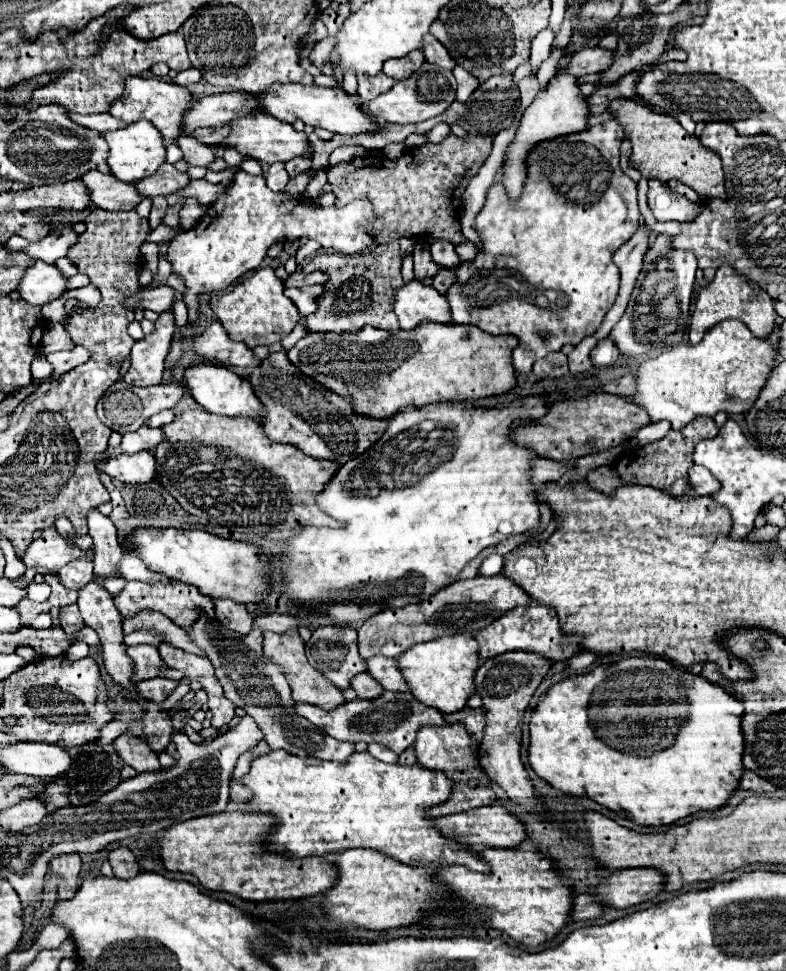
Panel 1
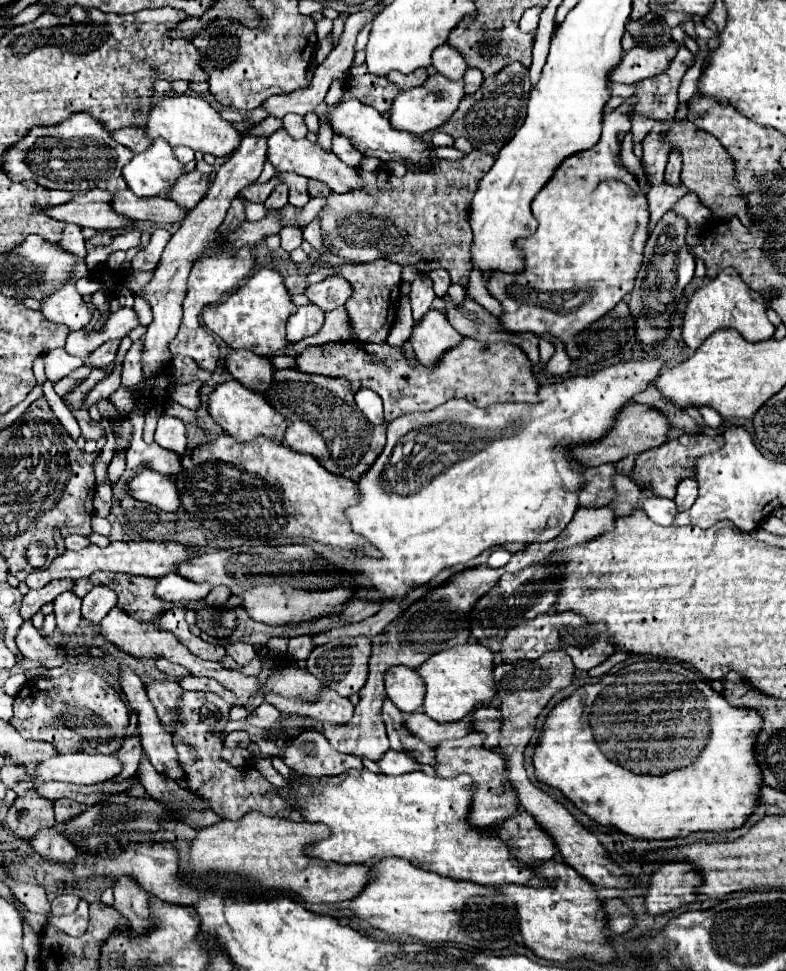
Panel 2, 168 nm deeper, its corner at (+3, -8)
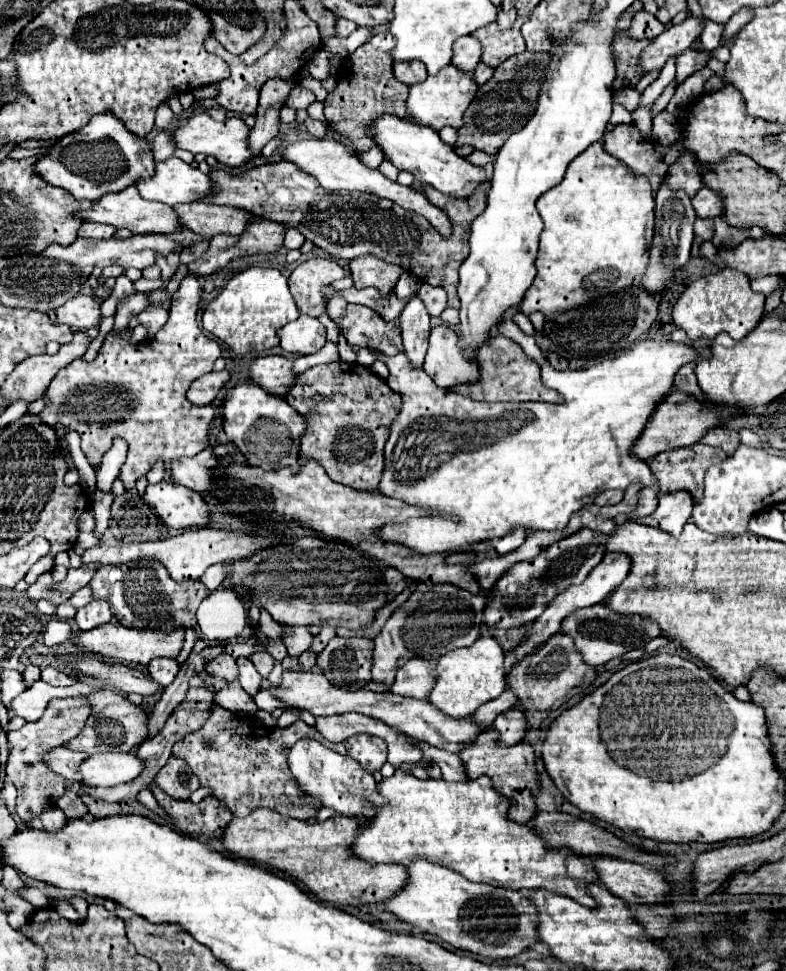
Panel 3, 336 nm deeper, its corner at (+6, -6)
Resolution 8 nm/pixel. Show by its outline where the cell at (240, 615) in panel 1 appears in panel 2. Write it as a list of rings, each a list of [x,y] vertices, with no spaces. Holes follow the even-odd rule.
[[[229,642],[229,644],[225,646],[225,650],[227,650],[227,654],[233,656],[233,660],[235,660],[239,666],[249,664],[251,658],[257,656],[257,652],[253,650],[253,646],[251,646],[251,644],[245,644],[245,642]]]

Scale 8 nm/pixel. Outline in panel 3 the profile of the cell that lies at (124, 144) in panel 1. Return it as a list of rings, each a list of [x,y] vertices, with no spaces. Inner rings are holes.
[[[170,156],[164,162],[156,162],[154,174],[146,180],[138,180],[136,188],[146,200],[174,206],[180,202],[202,200],[210,190],[210,178],[180,158]]]

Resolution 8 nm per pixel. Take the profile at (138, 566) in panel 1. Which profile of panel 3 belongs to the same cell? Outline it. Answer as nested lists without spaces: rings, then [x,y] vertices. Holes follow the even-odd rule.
[[[216,564],[216,566],[210,566],[210,568],[200,576],[200,582],[202,582],[208,590],[216,590],[216,588],[220,588],[224,576],[226,576],[224,564]]]

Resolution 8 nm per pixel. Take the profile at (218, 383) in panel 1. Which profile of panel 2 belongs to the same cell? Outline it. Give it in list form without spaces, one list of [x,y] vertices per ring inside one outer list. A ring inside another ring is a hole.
[[[237,380],[223,382],[221,386],[217,386],[213,390],[213,394],[209,396],[209,412],[211,412],[213,420],[227,434],[235,436],[235,440],[239,440],[239,442],[255,440],[257,436],[271,438],[275,442],[283,442],[283,432],[287,430],[287,424],[291,424],[287,418],[283,418],[279,412],[275,412],[275,408],[271,408],[271,404],[267,404],[267,400],[261,394],[245,388]]]

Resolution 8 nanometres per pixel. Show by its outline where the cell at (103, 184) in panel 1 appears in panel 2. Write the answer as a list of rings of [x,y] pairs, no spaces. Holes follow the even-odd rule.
[[[129,188],[115,194],[113,208],[131,220],[151,222],[181,222],[187,216],[187,208],[179,208],[171,198],[139,198]]]

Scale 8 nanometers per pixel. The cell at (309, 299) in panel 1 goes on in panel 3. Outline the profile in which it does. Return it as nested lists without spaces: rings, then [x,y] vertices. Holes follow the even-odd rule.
[[[298,316],[280,332],[280,346],[290,354],[310,354],[326,344],[326,328],[312,316]]]

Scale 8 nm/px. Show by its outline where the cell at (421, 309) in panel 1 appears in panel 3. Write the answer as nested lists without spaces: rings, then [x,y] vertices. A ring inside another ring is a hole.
[[[434,326],[430,330],[430,346],[424,360],[424,372],[440,386],[450,388],[458,382],[476,382],[478,366],[464,356],[460,336],[448,326]]]

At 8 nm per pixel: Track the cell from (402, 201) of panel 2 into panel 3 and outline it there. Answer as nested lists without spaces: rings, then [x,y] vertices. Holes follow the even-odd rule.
[[[284,160],[278,164],[264,164],[234,174],[228,170],[210,170],[208,176],[212,192],[204,198],[204,202],[244,208],[252,214],[280,224],[288,222],[296,226],[306,240],[312,240],[318,248],[334,258],[352,260],[364,254],[374,254],[384,262],[402,266],[420,282],[442,286],[448,294],[448,306],[460,306],[456,294],[458,268],[460,262],[464,262],[464,258],[468,256],[468,226],[472,224],[472,218],[476,218],[476,214],[484,210],[484,182],[480,182],[474,194],[466,198],[440,194],[436,188],[424,186],[424,196],[442,212],[446,212],[452,224],[450,236],[442,236],[424,216],[404,210],[390,200],[364,192],[324,192],[316,178],[300,172],[298,166],[292,166]]]

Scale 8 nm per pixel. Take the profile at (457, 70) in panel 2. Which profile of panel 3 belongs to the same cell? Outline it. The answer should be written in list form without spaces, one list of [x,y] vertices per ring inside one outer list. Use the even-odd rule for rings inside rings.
[[[462,36],[454,42],[454,56],[452,56],[452,64],[458,68],[458,70],[474,70],[476,64],[480,62],[480,54],[482,54],[482,48],[480,48],[480,42],[476,42],[476,38],[472,36]]]

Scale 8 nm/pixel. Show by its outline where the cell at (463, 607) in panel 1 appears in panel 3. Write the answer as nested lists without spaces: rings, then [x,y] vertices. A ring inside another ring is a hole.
[[[580,530],[580,534],[572,534],[572,538],[564,538],[552,546],[544,554],[536,558],[514,564],[494,586],[494,594],[490,596],[484,608],[484,622],[488,628],[518,628],[530,626],[546,606],[568,586],[582,584],[588,572],[604,558],[604,542],[608,542],[606,534],[592,534],[592,530]]]

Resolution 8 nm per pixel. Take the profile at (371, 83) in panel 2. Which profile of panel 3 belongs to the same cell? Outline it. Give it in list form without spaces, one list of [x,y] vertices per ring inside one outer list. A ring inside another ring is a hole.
[[[388,32],[376,34],[370,42],[362,44],[354,54],[346,58],[344,72],[348,76],[340,78],[338,88],[330,92],[326,98],[326,120],[334,128],[338,128],[340,134],[348,136],[358,152],[374,146],[372,138],[368,138],[368,132],[364,132],[364,128],[368,126],[368,122],[372,122],[372,118],[378,118],[380,114],[394,114],[400,118],[406,116],[404,98],[408,96],[408,86],[394,78],[392,58],[388,58],[388,50],[392,50],[394,44],[396,40]]]

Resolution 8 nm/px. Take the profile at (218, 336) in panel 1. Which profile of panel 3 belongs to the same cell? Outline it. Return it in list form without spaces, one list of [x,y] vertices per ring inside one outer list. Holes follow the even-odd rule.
[[[260,356],[250,362],[250,380],[258,384],[264,392],[284,396],[288,386],[292,386],[292,362],[284,356]]]

